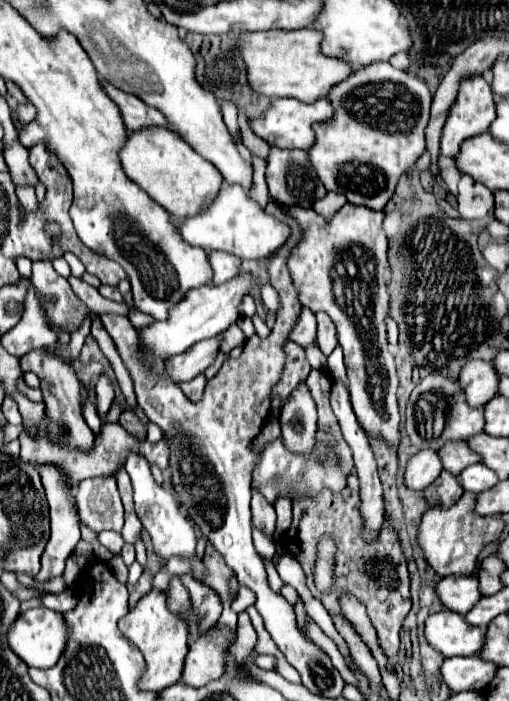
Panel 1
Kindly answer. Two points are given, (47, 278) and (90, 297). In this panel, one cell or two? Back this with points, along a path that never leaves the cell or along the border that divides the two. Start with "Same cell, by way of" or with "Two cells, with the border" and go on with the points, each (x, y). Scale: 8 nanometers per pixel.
Two cells, with the border (67, 278), (75, 296), (96, 316)

